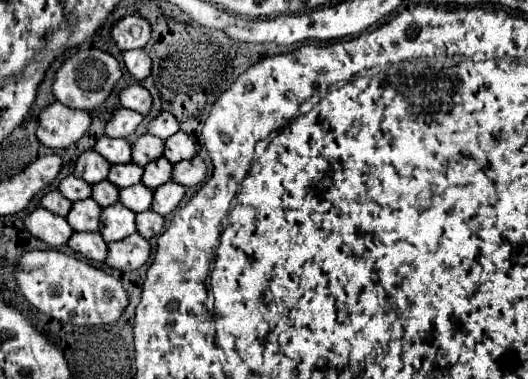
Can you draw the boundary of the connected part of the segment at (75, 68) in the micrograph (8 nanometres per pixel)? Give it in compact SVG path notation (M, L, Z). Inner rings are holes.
M84 49L84 51L74 53L58 69L52 91L62 105L68 105L68 107L80 109L80 111L92 111L108 99L108 95L112 93L112 89L114 89L114 85L118 83L120 77L122 77L120 63L110 53L98 51L98 49Z

